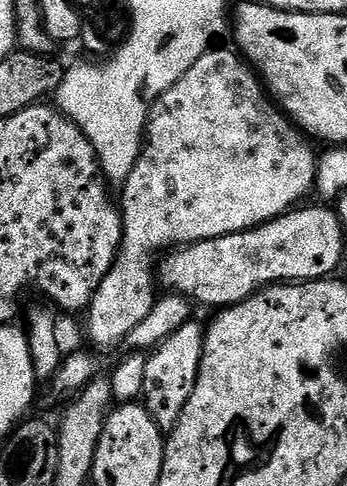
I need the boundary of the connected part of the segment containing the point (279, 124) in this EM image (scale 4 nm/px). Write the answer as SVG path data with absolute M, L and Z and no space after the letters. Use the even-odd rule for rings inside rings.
M218 50L206 52L164 96L160 96L155 101L152 107L145 129L143 151L139 153L139 161L121 184L121 188L123 188L123 204L121 200L123 240L119 243L119 253L115 256L115 261L109 272L101 278L101 286L97 286L90 304L85 309L87 336L96 344L96 346L94 345L96 349L111 348L114 344L121 344L126 341L128 334L137 330L137 326L141 326L141 322L145 322L145 317L149 314L153 303L153 297L156 295L155 288L157 289L157 255L155 256L155 252L160 251L159 253L162 253L164 250L174 250L180 246L196 244L202 240L212 240L213 238L228 236L234 232L244 232L250 228L255 228L258 224L275 220L278 216L282 216L284 212L292 211L302 201L299 199L307 191L310 193L315 187L317 152L311 149L313 147L312 141L300 132L290 119L276 107L272 97L265 91L264 85L251 65L243 59L242 55L232 52L218 52Z

